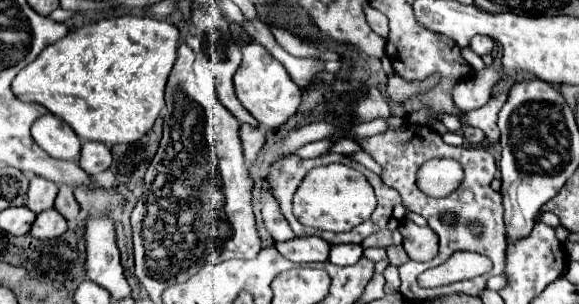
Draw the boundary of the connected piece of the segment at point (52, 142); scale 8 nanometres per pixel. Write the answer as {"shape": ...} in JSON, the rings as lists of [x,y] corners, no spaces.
{"shape":[[[51,113],[39,117],[39,121],[33,123],[31,137],[53,159],[77,161],[79,157],[81,141],[73,137],[67,125],[63,125],[57,117],[51,117]]]}

